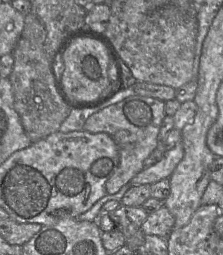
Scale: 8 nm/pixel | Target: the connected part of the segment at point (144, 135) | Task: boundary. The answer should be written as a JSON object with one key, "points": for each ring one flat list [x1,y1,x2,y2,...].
{"points":[[134,95,101,109,86,120,85,131,107,133,113,138,119,150,118,167,105,184,107,194,117,193,142,171,145,159,158,146,158,133,165,116,165,102,151,97]]}

